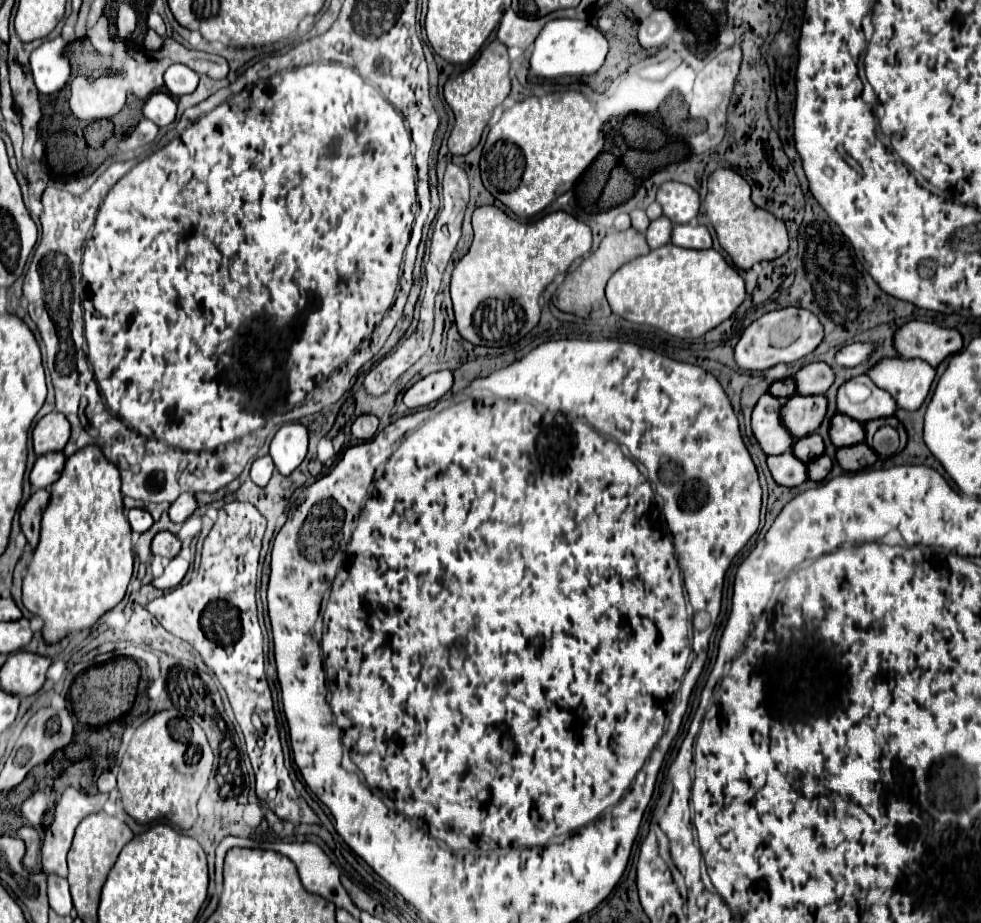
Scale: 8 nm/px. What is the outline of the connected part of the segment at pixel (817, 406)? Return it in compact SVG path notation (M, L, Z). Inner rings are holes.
M794 394L782 404L782 424L792 438L812 434L826 414L826 396L800 396Z

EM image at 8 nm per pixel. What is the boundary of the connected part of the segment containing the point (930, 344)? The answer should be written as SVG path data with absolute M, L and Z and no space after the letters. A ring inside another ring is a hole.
M912 320L894 332L894 348L902 358L922 358L936 368L946 356L962 348L962 336L954 328Z

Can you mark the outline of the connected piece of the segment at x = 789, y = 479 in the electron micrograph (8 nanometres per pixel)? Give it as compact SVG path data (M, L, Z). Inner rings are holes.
M786 452L786 454L778 454L778 456L768 456L768 468L772 478L776 480L776 484L780 486L798 486L802 484L808 476L806 476L806 464L800 462L794 454Z

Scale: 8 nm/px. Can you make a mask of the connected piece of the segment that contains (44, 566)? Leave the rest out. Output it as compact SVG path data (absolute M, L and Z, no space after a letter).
M84 446L84 450L78 450L66 460L62 476L50 488L50 502L42 516L40 542L22 586L24 606L44 620L42 634L46 642L58 642L70 630L90 628L124 598L134 570L130 532L130 522L124 516L120 472L100 454L100 450L96 450L96 446Z

